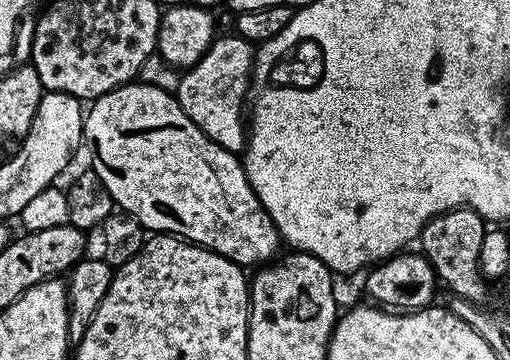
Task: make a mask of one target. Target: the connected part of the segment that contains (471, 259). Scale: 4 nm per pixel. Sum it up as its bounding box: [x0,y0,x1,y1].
[419,208,490,302]

